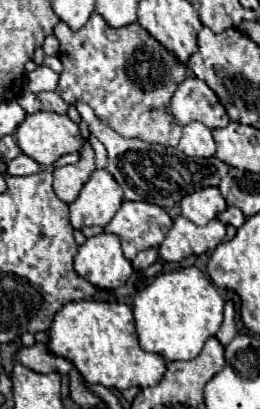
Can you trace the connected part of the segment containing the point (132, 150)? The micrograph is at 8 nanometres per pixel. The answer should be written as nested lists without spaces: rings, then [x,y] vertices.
[[[83,101],[77,103],[77,109],[81,113],[81,119],[89,125],[89,131],[105,145],[107,157],[109,157],[107,169],[123,187],[127,201],[147,201],[163,209],[169,209],[173,203],[179,203],[185,195],[193,191],[199,191],[209,185],[219,185],[223,175],[227,175],[229,171],[229,165],[219,161],[217,157],[209,157],[209,159],[187,157],[177,147],[173,149],[173,147],[163,147],[155,143],[145,143],[141,139],[125,139],[113,129],[109,129],[107,125],[103,125],[95,117],[93,109]]]

